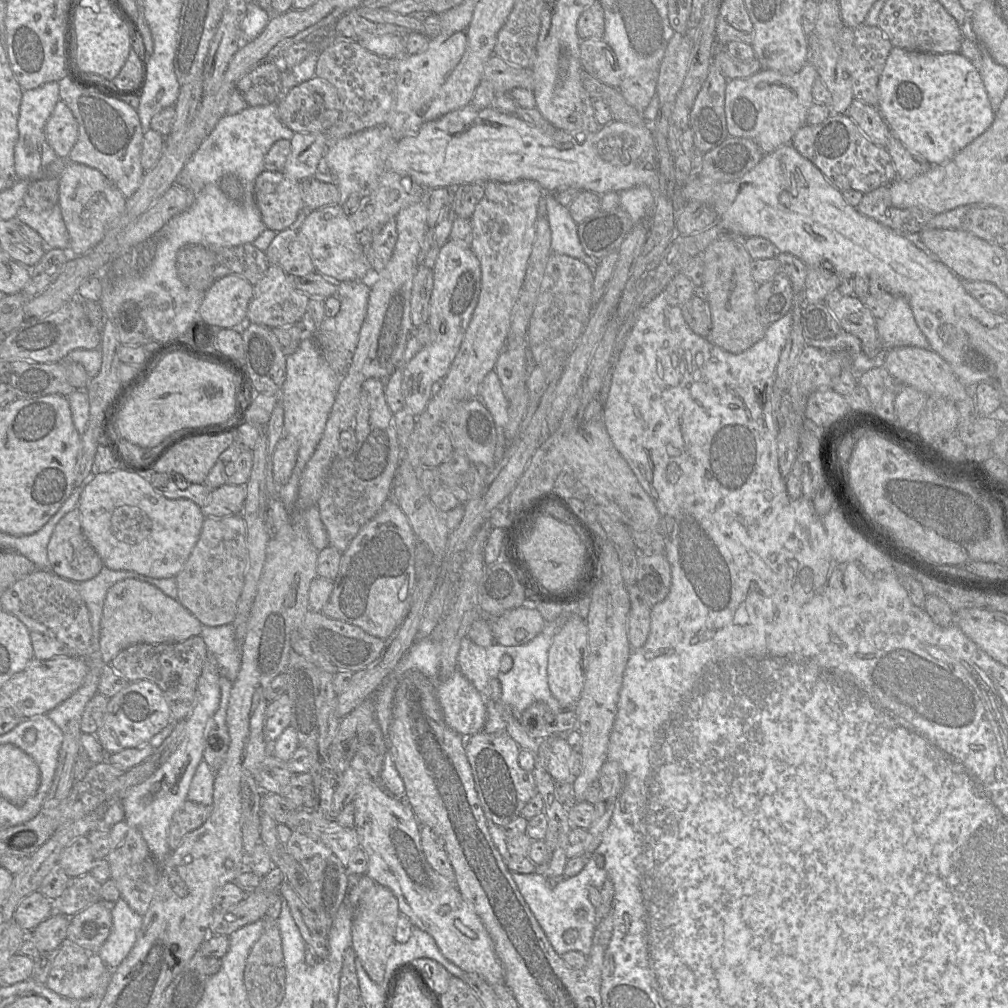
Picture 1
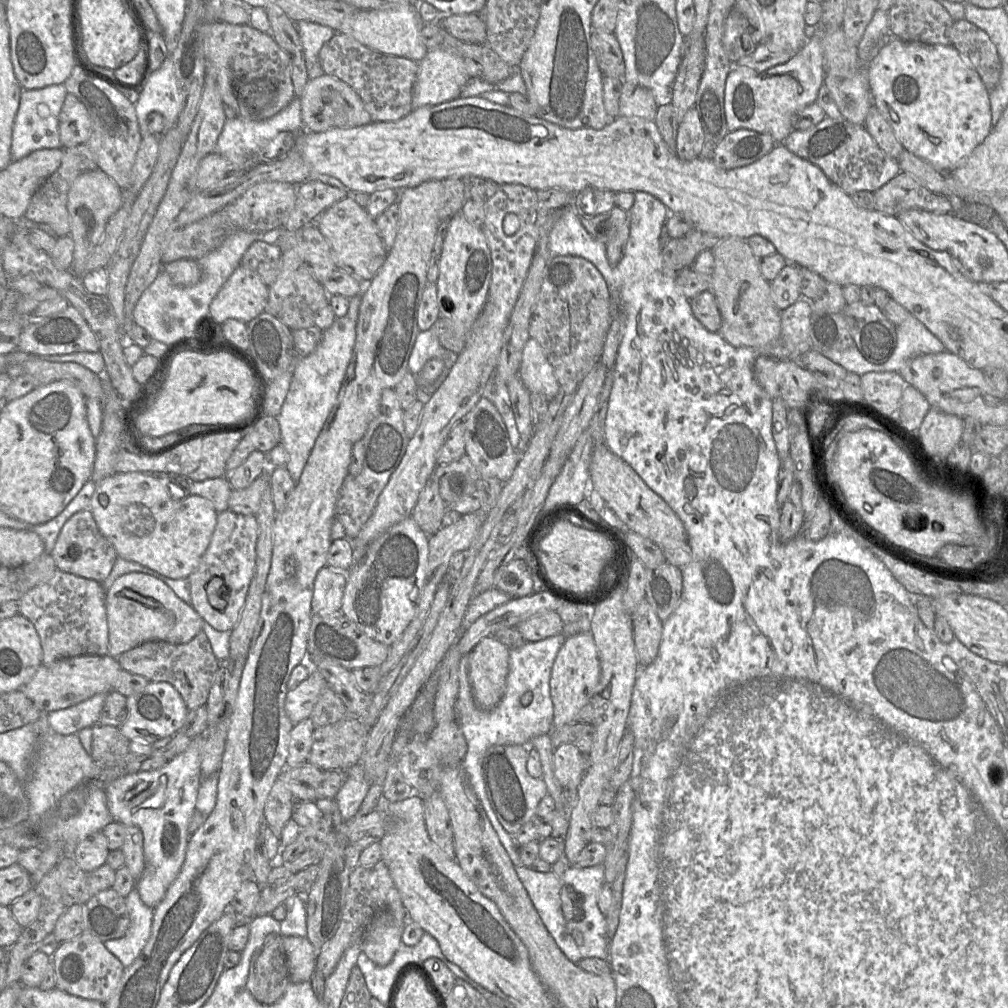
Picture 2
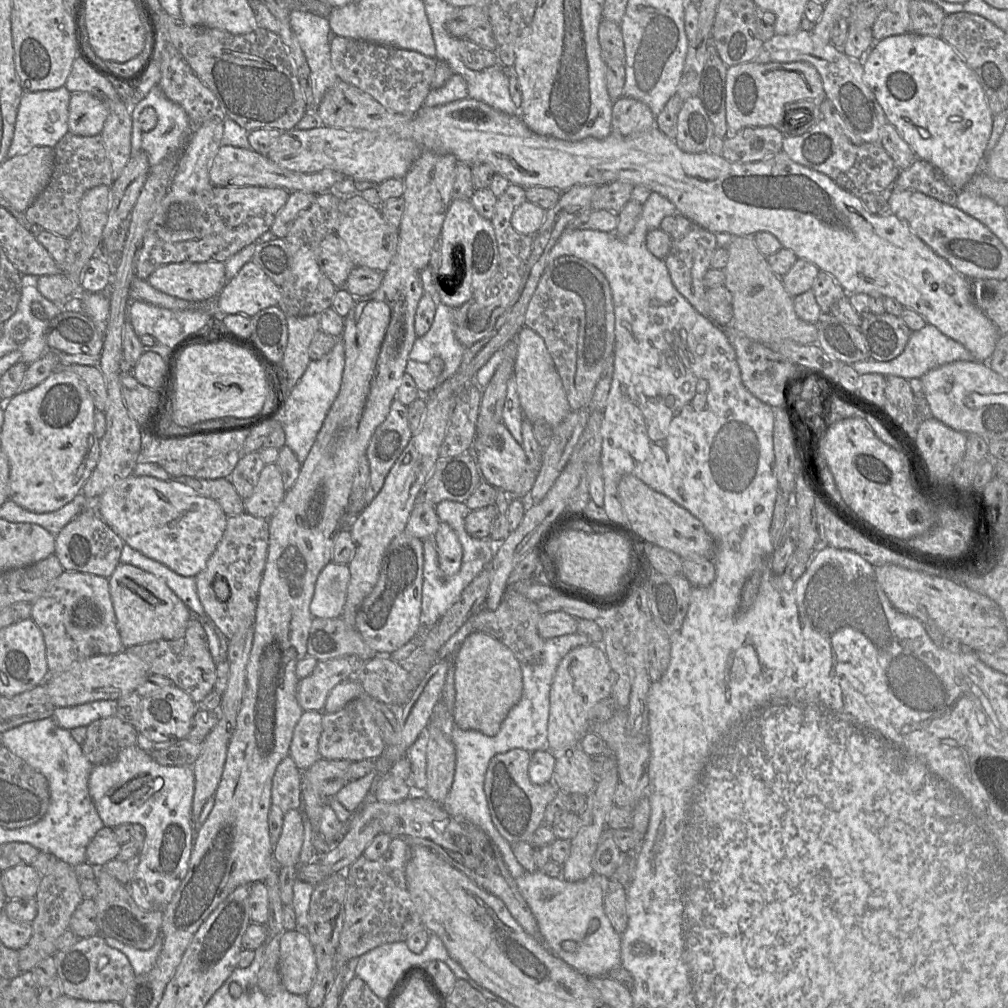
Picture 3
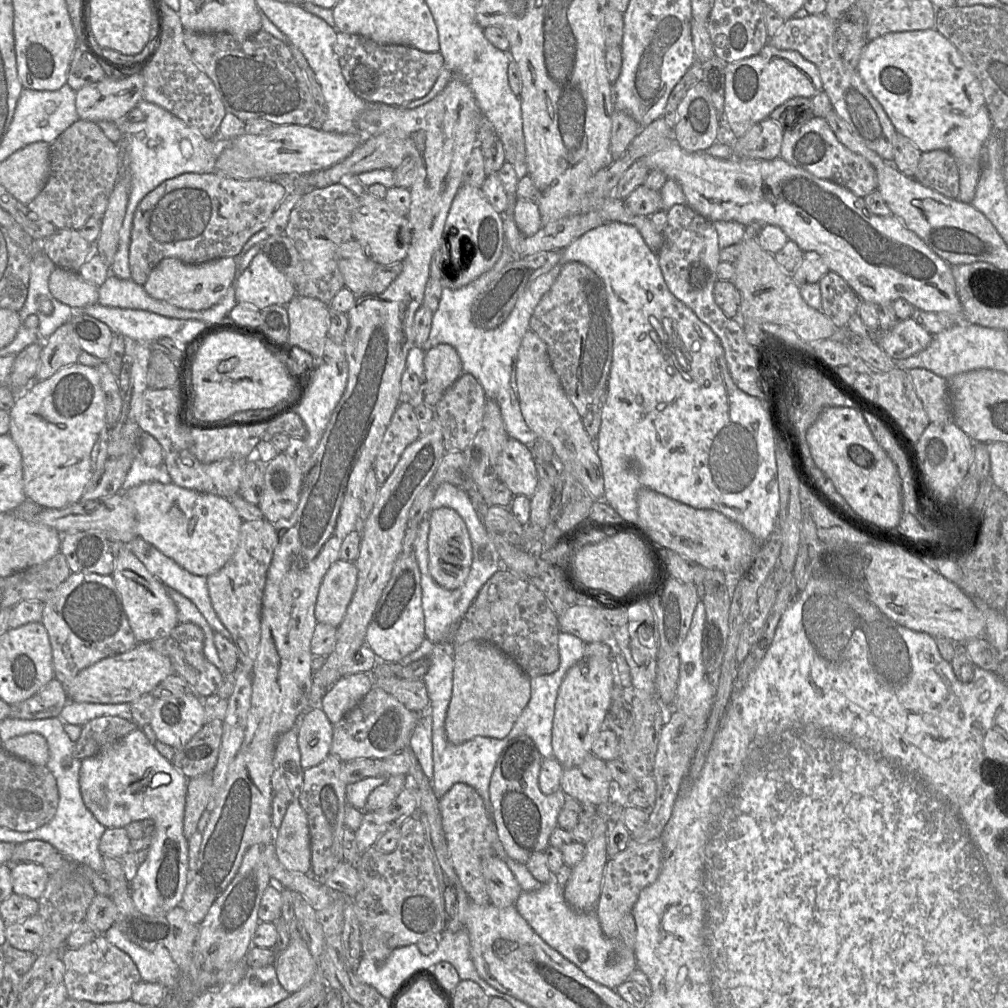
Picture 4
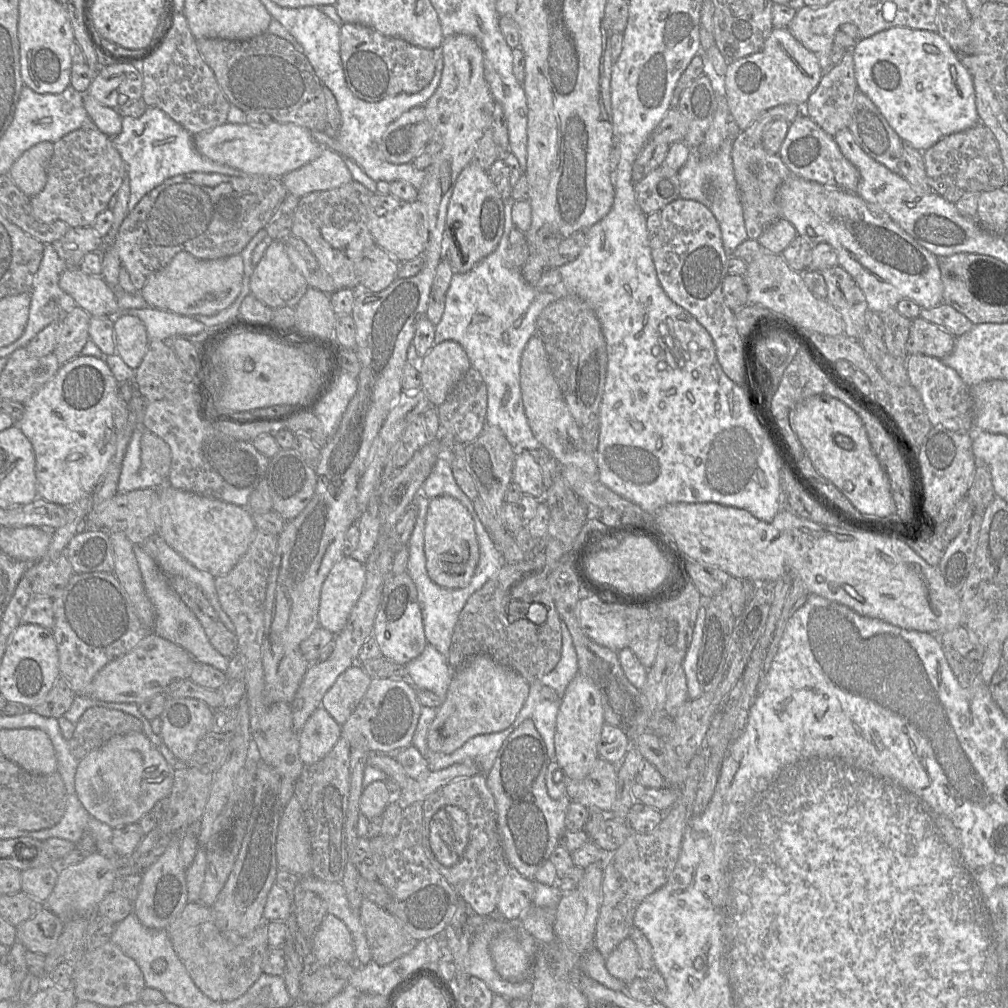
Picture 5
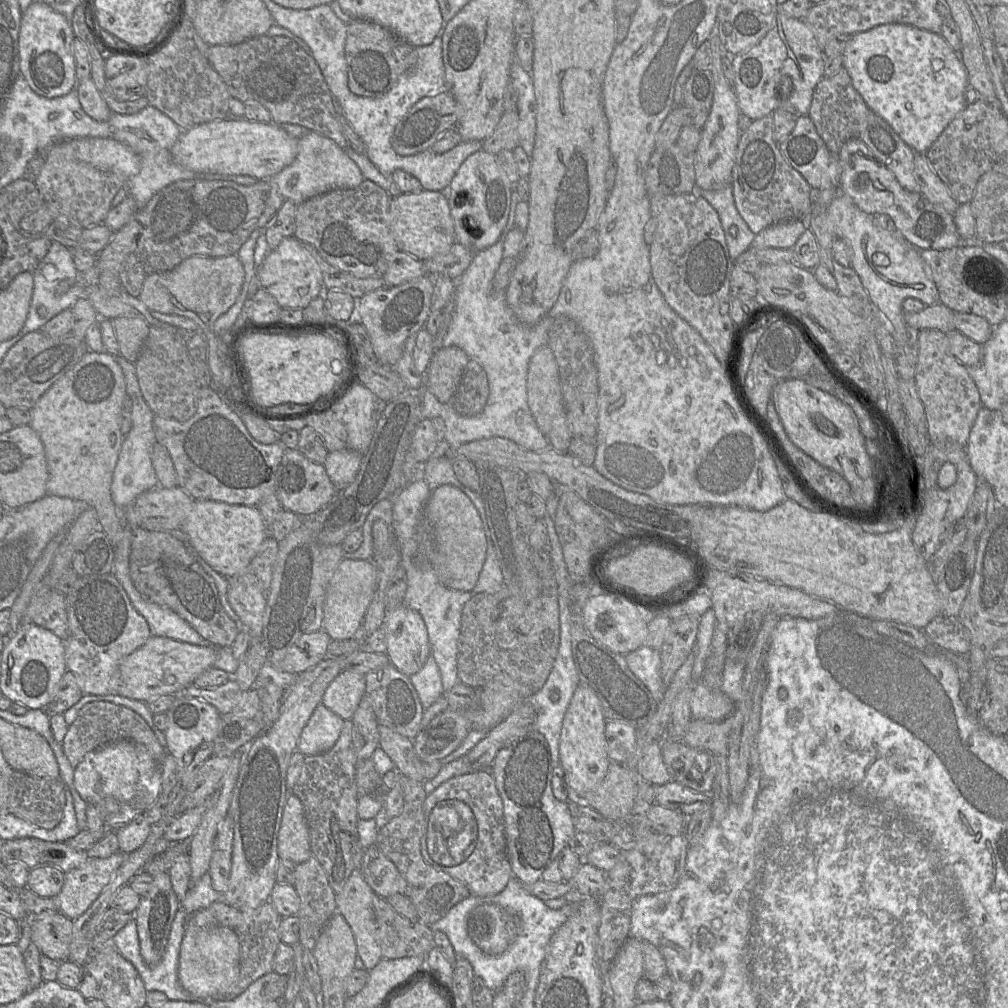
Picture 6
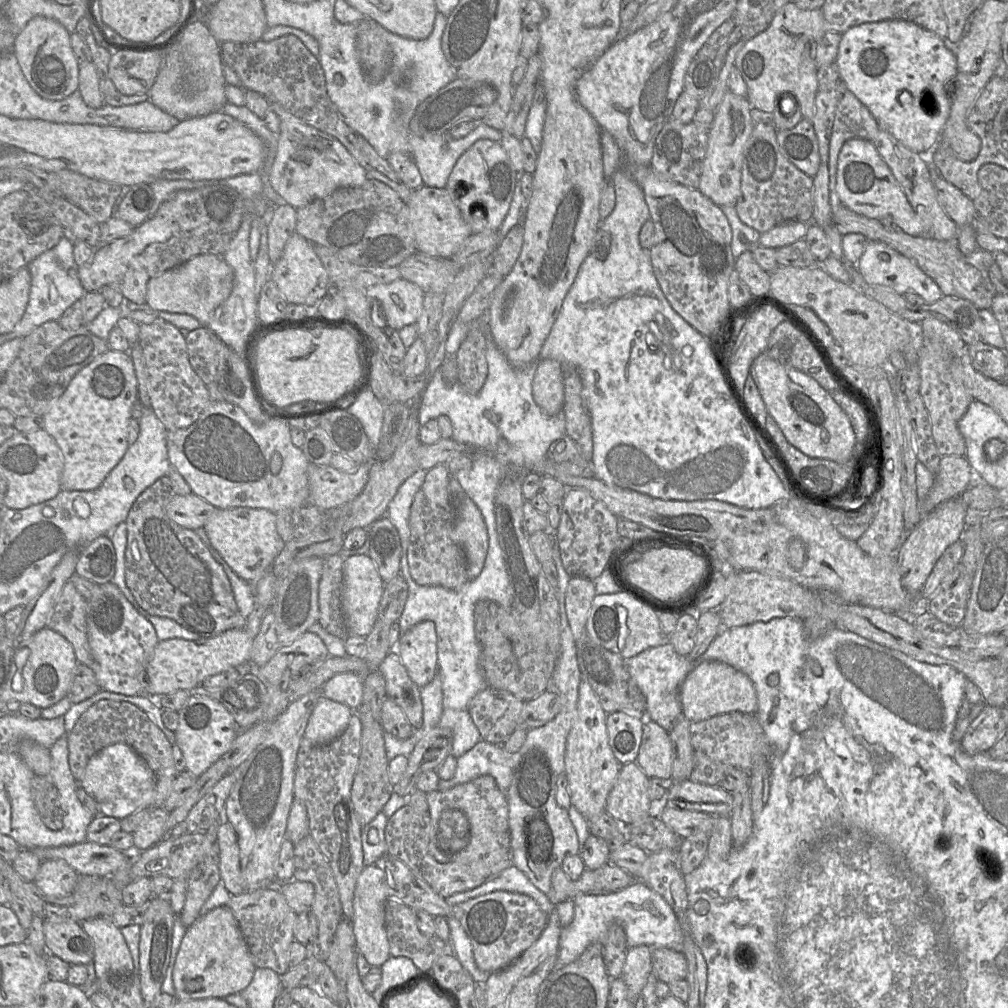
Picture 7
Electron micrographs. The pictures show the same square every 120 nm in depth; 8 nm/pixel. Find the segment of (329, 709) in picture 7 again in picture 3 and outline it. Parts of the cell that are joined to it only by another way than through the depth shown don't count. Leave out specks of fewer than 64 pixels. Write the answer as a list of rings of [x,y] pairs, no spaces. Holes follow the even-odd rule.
[[[304,711],[297,722],[289,746],[289,756],[297,769],[304,771],[319,758],[318,742],[322,731],[323,712]]]

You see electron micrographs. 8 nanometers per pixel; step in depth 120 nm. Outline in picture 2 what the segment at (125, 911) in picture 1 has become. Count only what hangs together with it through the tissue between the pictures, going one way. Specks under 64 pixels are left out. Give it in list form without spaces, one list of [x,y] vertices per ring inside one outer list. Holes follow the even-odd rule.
[[[136,889],[125,896],[131,924],[127,933],[104,942],[105,947],[127,967],[139,956],[151,933],[153,908],[145,905]]]

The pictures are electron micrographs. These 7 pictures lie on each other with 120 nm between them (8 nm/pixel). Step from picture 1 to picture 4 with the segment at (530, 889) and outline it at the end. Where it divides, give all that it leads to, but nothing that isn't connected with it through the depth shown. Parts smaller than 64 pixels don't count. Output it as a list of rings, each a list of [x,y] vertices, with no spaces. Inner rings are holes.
[[[555,881],[542,884],[535,891],[522,891],[514,905],[519,915],[533,931],[595,982],[616,989],[628,980],[630,974],[637,969],[634,951],[627,948],[620,937],[605,936],[595,912],[578,912],[570,907],[564,898],[563,887]],[[576,948],[586,951],[585,961],[578,958],[575,953]],[[613,951],[621,955],[621,961],[616,965],[610,965],[607,961],[608,955]]]

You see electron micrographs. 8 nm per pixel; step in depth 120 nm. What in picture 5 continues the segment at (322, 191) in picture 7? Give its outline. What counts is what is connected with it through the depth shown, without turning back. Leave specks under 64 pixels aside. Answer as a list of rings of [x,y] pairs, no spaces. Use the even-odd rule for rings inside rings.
[[[323,148],[317,158],[279,178],[288,193],[298,198],[316,191],[331,190],[353,180],[343,156],[329,148]]]

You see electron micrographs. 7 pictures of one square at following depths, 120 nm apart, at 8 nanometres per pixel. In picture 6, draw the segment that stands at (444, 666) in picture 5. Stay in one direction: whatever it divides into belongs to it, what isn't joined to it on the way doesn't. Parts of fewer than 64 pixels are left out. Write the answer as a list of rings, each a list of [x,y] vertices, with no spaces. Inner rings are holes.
[[[432,654],[421,670],[409,676],[409,679],[418,693],[424,710],[444,694],[440,670]]]

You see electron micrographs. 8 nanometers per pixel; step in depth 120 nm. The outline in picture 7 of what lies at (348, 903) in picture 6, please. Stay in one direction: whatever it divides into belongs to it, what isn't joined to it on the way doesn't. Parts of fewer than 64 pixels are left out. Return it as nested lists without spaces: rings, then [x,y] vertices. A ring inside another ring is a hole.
[[[376,865],[364,866],[364,869],[357,880],[354,892],[354,916],[351,923],[355,935],[357,951],[365,957],[371,967],[381,967],[389,959],[389,957],[391,957],[385,927],[385,904],[388,898],[389,890],[386,883],[385,872]]]

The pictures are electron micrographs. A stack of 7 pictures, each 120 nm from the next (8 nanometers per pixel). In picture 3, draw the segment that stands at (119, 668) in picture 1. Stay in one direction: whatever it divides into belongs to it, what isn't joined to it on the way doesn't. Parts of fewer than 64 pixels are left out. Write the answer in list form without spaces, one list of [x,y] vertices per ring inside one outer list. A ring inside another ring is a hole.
[[[192,617],[184,634],[173,640],[154,640],[124,649],[140,658],[148,667],[148,673],[170,679],[172,684],[185,691],[195,703],[203,700],[214,688],[216,664],[208,649],[206,633],[196,617]]]

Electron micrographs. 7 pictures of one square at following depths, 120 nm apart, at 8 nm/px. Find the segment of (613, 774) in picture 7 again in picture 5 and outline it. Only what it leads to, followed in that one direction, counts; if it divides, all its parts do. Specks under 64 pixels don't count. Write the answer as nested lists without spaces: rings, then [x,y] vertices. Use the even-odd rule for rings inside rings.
[[[577,674],[567,686],[556,719],[556,761],[571,780],[584,779],[598,759],[597,745],[605,723],[601,695],[586,677]]]

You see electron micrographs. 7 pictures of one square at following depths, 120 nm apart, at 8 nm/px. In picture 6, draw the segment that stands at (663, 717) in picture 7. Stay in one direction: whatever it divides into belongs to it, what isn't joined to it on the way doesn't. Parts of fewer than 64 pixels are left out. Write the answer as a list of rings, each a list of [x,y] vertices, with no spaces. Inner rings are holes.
[[[643,645],[624,657],[631,672],[647,687],[655,702],[659,704],[667,688],[661,678],[659,650]]]

